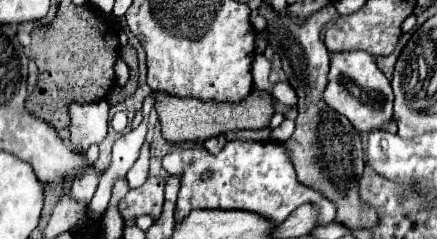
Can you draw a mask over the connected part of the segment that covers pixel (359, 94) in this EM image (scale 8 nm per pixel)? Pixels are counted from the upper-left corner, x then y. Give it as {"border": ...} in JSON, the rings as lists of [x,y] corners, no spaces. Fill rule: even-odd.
{"border":[[[366,51],[330,53],[328,85],[322,93],[326,105],[344,115],[356,131],[372,131],[392,119],[392,87],[384,73],[376,67],[376,59]]]}

